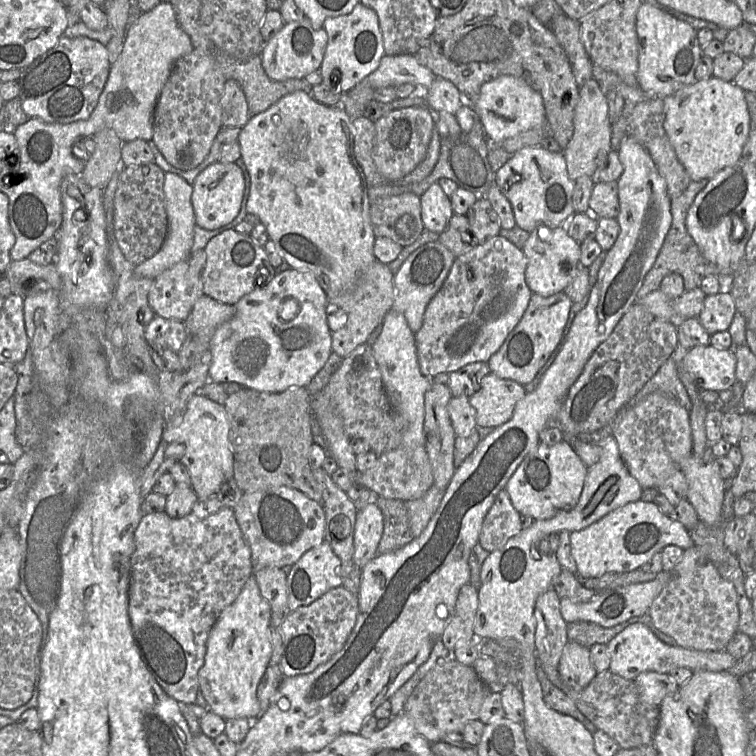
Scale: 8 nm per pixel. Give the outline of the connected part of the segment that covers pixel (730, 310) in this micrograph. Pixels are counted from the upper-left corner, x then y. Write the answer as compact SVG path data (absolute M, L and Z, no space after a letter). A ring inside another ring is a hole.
M724 286L717 294L705 297L698 320L712 335L716 332L727 331L736 311L734 298Z

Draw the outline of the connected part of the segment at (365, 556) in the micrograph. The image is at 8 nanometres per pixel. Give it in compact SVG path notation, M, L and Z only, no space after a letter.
M373 500L357 511L353 545L354 561L360 569L378 555L383 529L383 514Z

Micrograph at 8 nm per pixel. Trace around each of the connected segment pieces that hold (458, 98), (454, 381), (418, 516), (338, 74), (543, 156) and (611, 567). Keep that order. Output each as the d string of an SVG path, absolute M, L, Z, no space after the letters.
M439 77L435 78L424 93L426 103L433 112L449 112L455 115L458 109L466 103L453 83Z
M488 362L470 363L449 374L448 387L453 397L471 397L479 391L483 378L490 373Z
M433 485L421 498L403 501L409 517L411 533L414 538L418 537L432 516L437 511L445 489L440 489Z
M359 2L347 15L327 17L322 28L327 34L324 56L319 68L322 83L327 84L334 92L347 92L376 70L384 55L377 14Z
M539 146L523 147L511 154L509 160L495 173L495 182L511 203L516 225L529 233L539 224L565 224L575 213L572 202L574 181L568 175L563 151L550 152Z
M640 500L627 503L587 528L570 534L571 553L577 575L586 578L636 570L668 545L686 550L695 544L690 532L681 523L671 520L653 502Z

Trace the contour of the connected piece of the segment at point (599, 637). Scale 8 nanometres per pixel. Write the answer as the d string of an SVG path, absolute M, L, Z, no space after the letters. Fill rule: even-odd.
M649 612L641 616L632 617L629 620L610 628L599 626L595 623L577 621L566 624L568 641L590 648L594 644L607 645L614 637L625 630L628 626L641 623L648 627L654 635L669 646L676 646L674 638L658 630L650 617Z

